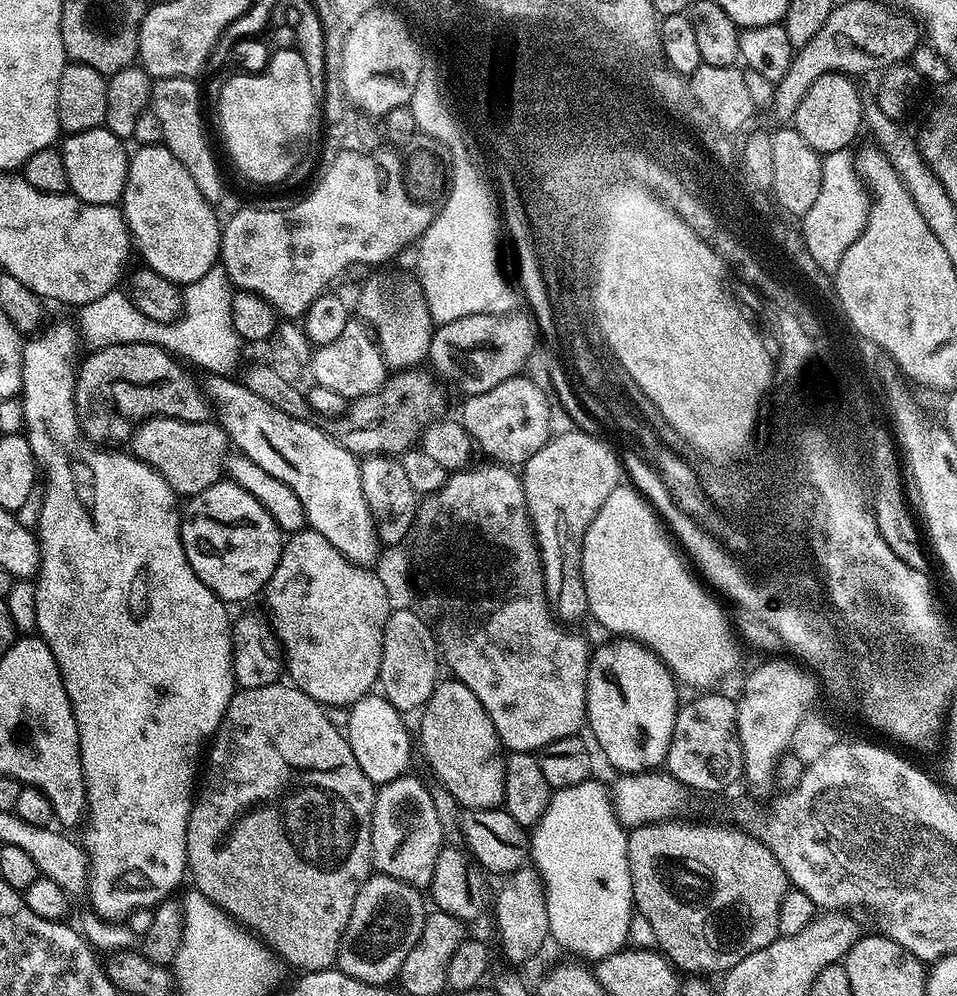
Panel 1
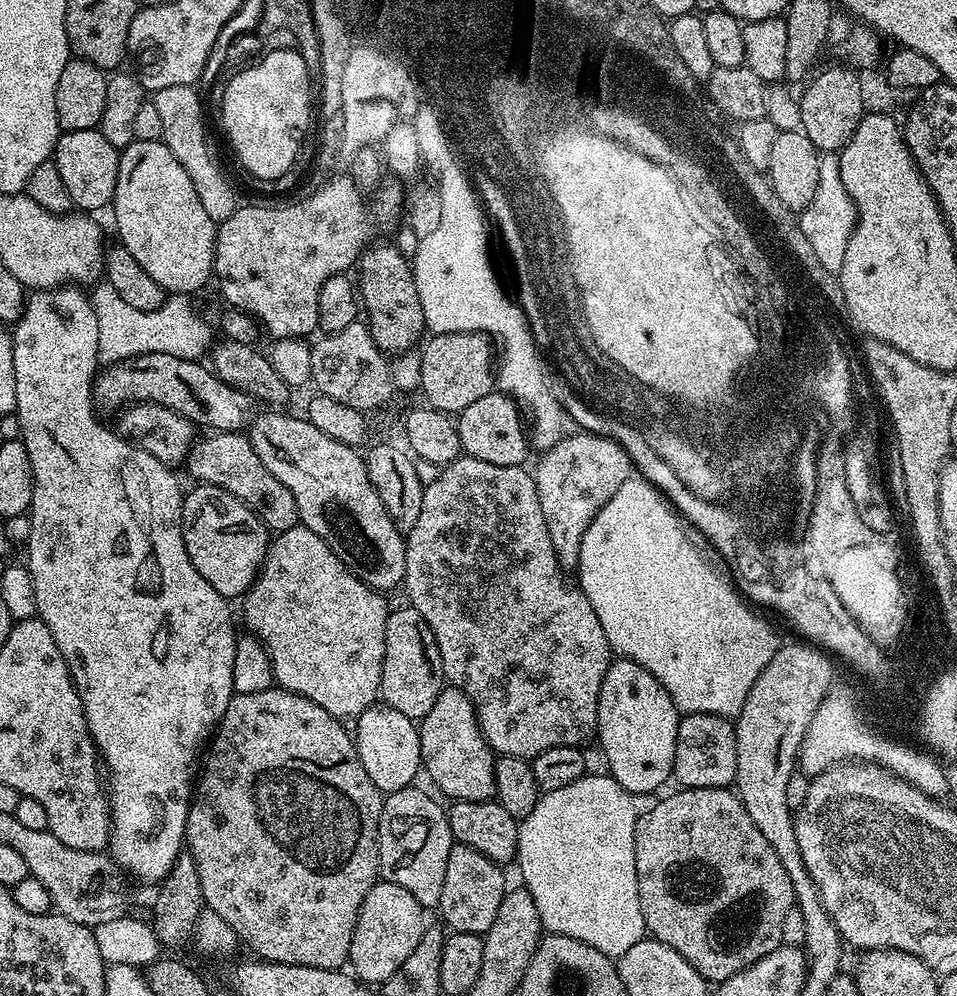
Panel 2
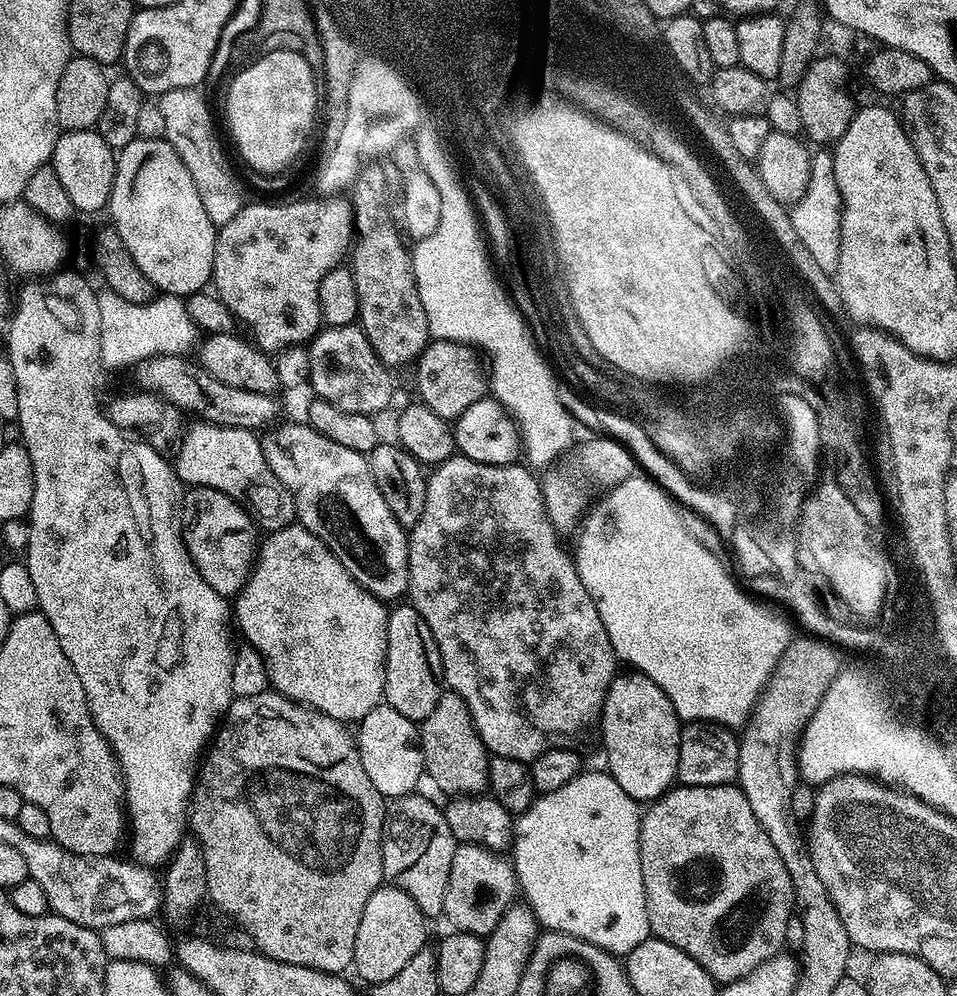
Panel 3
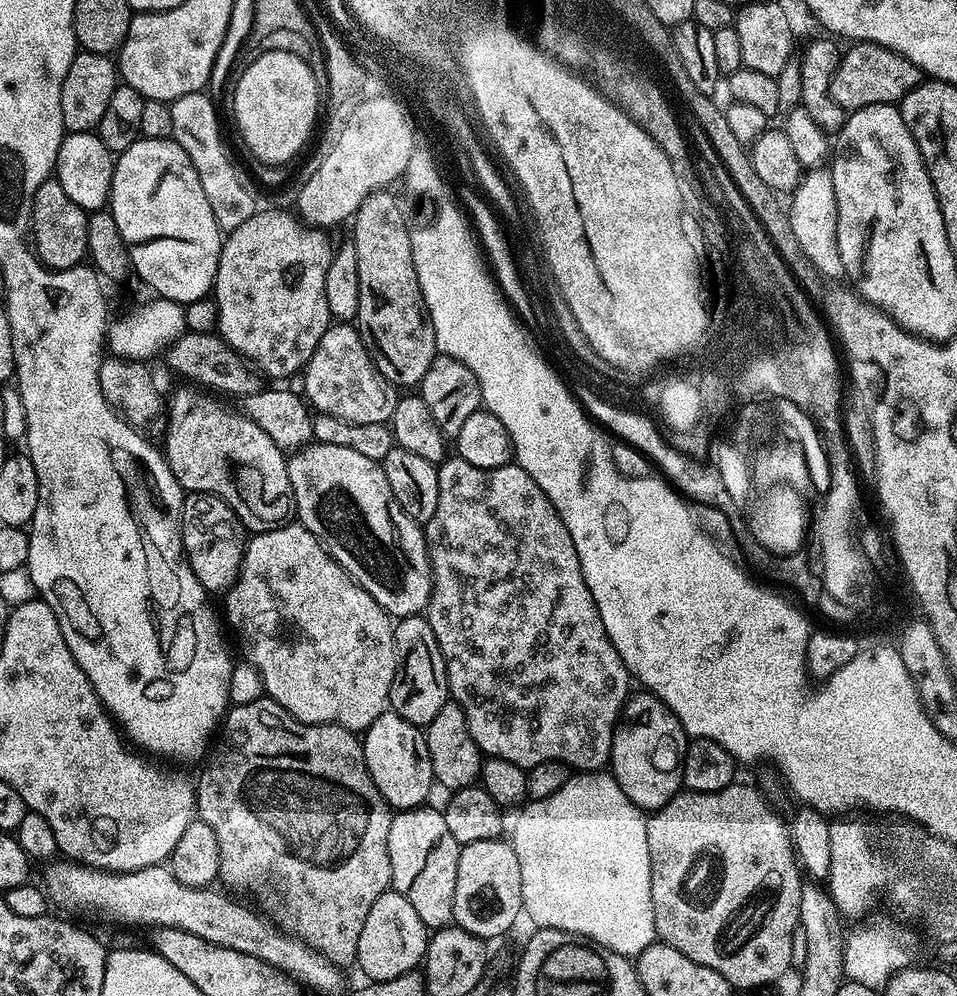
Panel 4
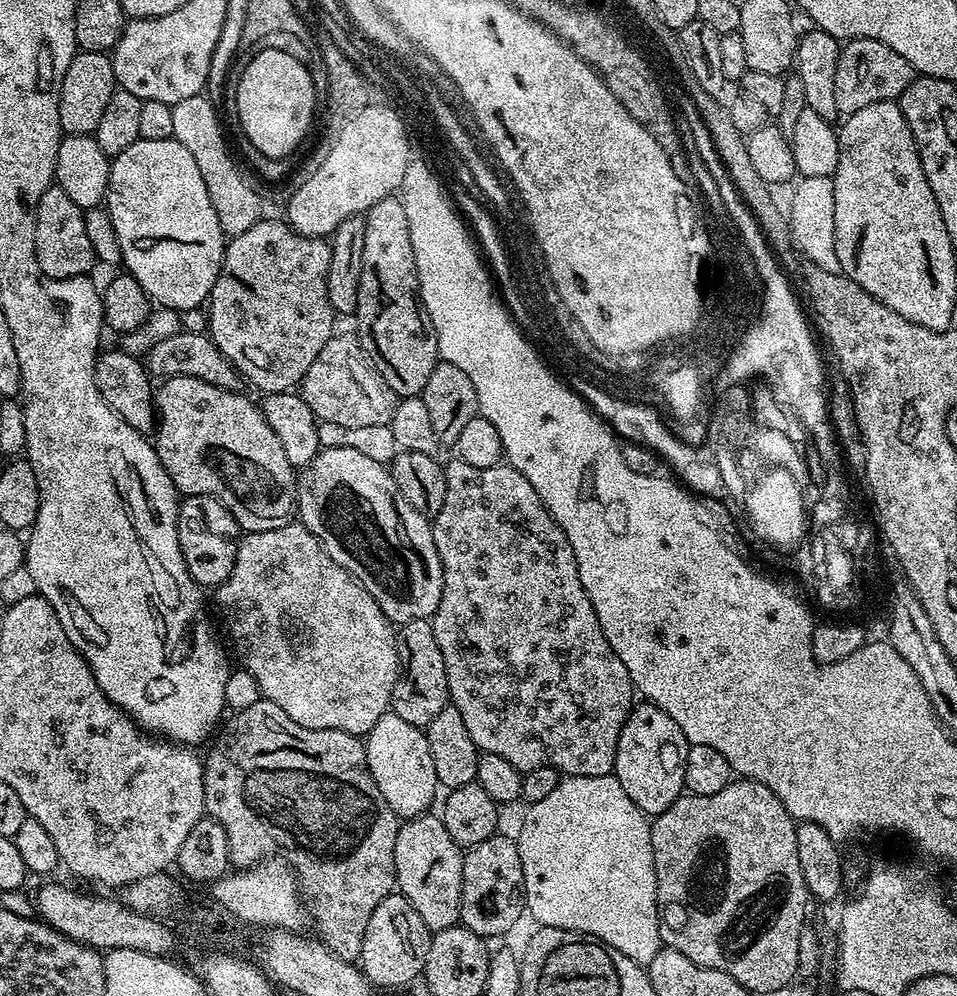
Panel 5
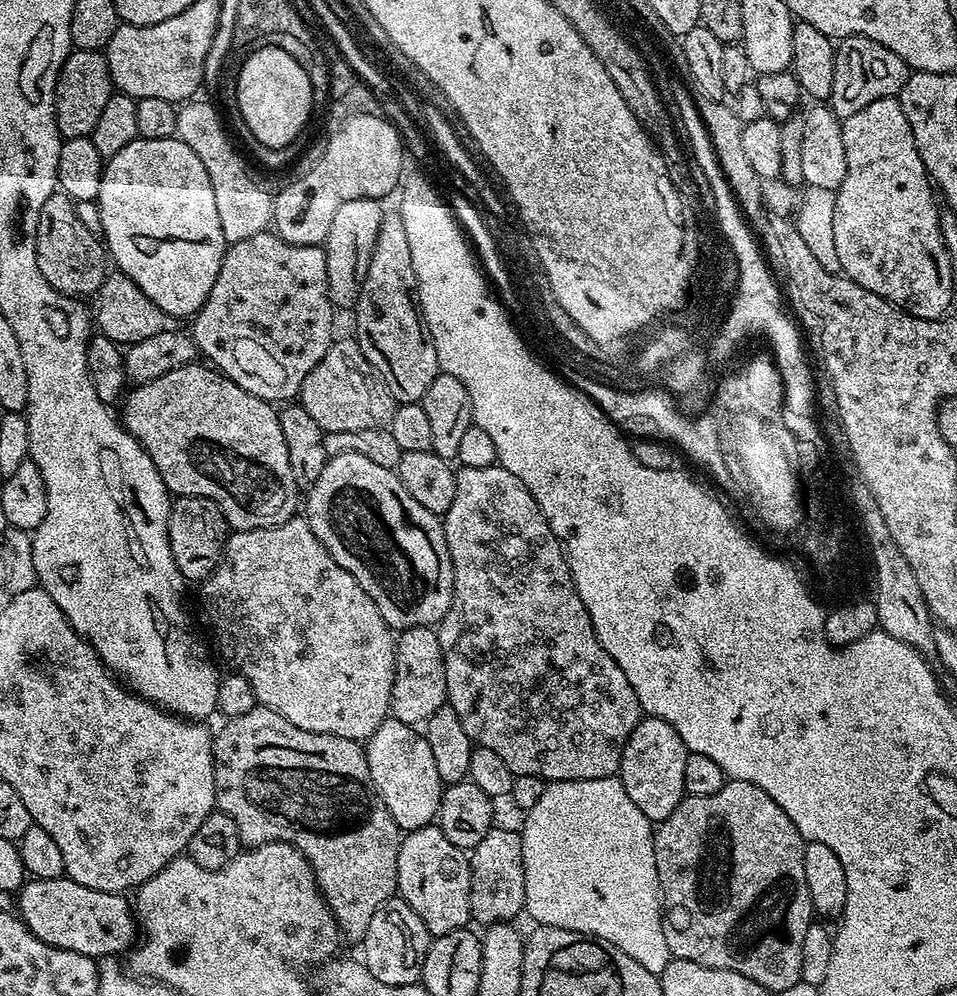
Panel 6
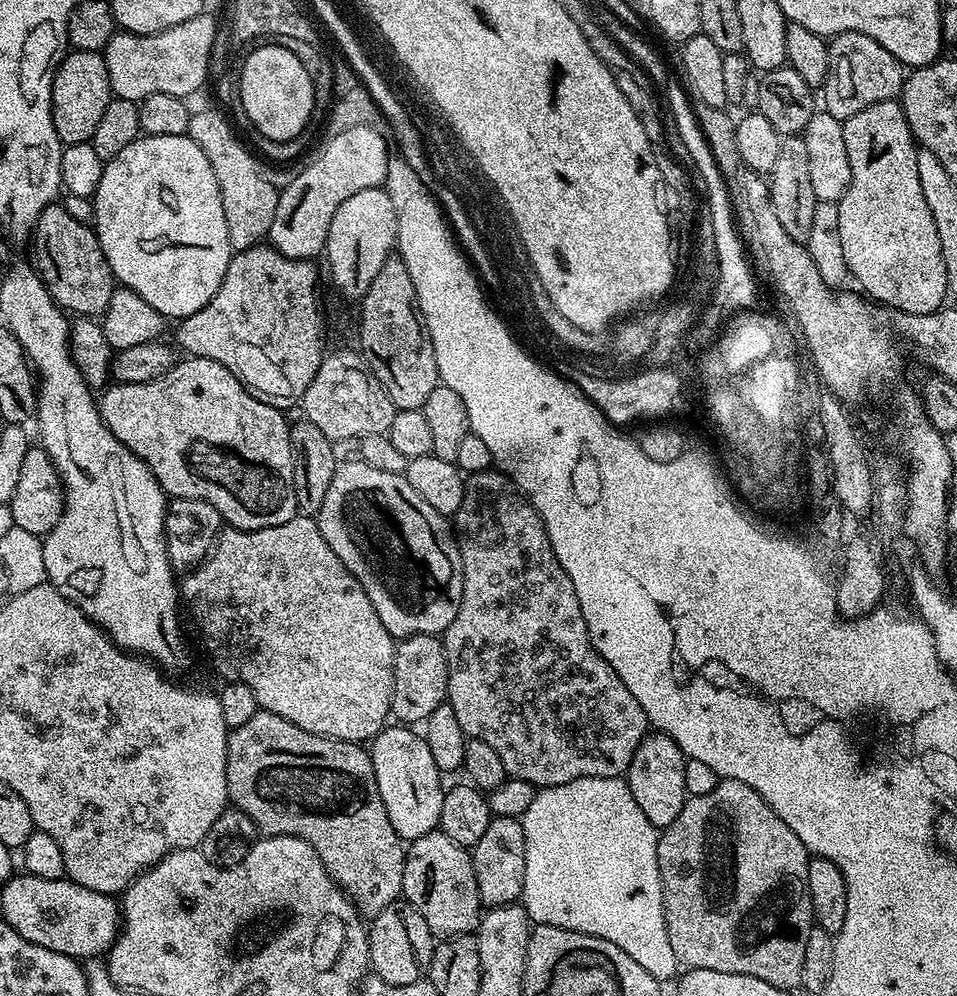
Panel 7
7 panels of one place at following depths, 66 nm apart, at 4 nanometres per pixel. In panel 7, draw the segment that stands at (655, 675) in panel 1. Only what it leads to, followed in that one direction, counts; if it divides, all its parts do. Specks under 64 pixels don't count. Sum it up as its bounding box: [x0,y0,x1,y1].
[626,731,686,830]

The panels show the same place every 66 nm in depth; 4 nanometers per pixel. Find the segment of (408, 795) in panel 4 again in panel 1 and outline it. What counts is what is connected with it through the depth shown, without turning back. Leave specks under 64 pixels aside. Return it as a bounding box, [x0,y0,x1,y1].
[346,694,414,784]

